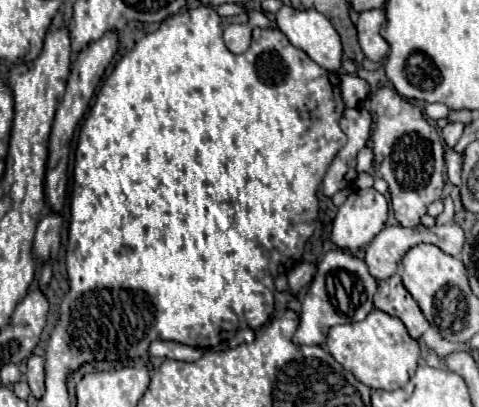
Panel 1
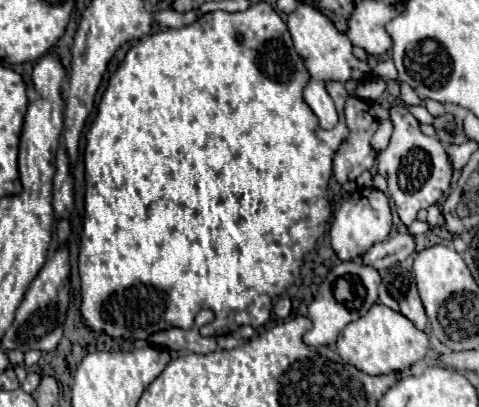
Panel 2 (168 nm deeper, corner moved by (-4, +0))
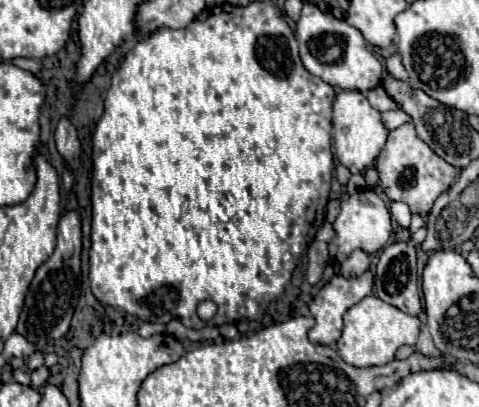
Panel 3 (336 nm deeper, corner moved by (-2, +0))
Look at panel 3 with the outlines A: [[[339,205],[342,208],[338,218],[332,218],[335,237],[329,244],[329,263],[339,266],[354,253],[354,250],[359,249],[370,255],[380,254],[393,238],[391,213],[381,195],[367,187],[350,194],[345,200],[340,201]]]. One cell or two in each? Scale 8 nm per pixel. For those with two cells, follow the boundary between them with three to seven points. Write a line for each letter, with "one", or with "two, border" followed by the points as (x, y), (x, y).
A: one

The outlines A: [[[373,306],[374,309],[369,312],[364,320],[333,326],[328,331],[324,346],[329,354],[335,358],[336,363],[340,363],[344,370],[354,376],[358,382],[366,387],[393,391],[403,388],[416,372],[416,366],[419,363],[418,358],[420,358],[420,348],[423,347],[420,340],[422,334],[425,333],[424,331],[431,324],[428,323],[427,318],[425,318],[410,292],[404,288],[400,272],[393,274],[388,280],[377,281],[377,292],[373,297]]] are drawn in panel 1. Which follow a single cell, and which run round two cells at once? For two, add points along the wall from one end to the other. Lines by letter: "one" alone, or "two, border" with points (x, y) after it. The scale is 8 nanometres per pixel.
A: two, border (374, 309), (380, 309), (397, 317), (406, 328), (407, 333), (419, 341)

